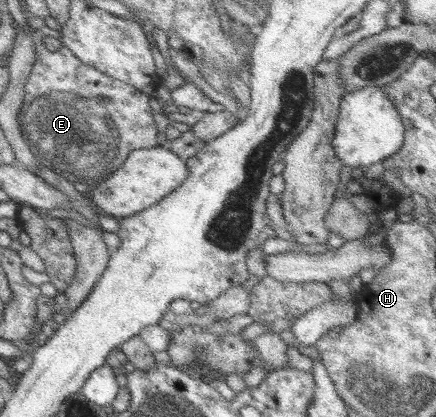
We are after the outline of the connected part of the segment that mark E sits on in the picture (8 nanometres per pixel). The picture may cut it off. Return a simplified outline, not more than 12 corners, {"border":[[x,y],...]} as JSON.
{"border":[[31,31],[16,122],[38,163],[92,186],[158,146],[148,95]]}

